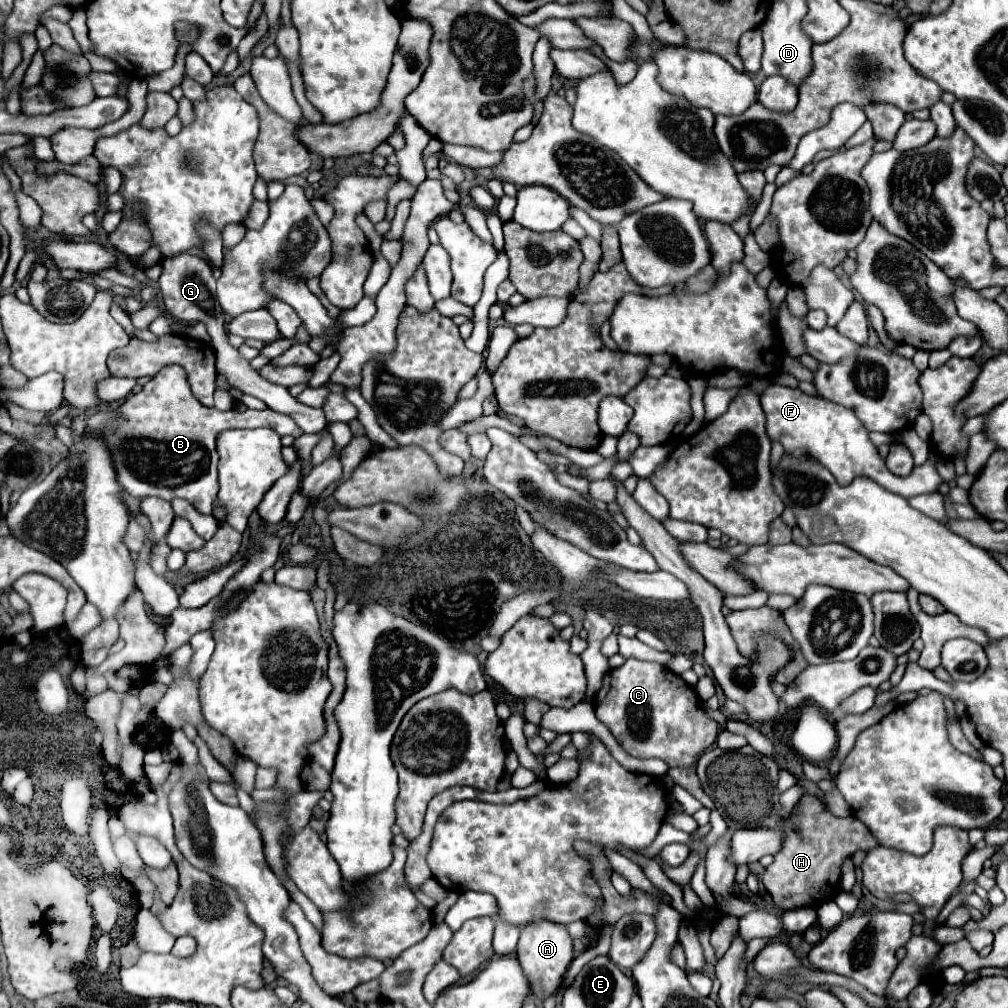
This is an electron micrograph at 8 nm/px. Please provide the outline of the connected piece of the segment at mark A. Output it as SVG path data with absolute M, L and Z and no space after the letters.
M538 919L522 927L518 949L516 949L518 961L522 963L522 969L526 975L530 975L530 983L534 987L534 995L538 999L546 999L556 991L556 987L562 981L562 975L566 973L570 961L572 961L572 937L566 931L566 925L552 923L548 919Z

